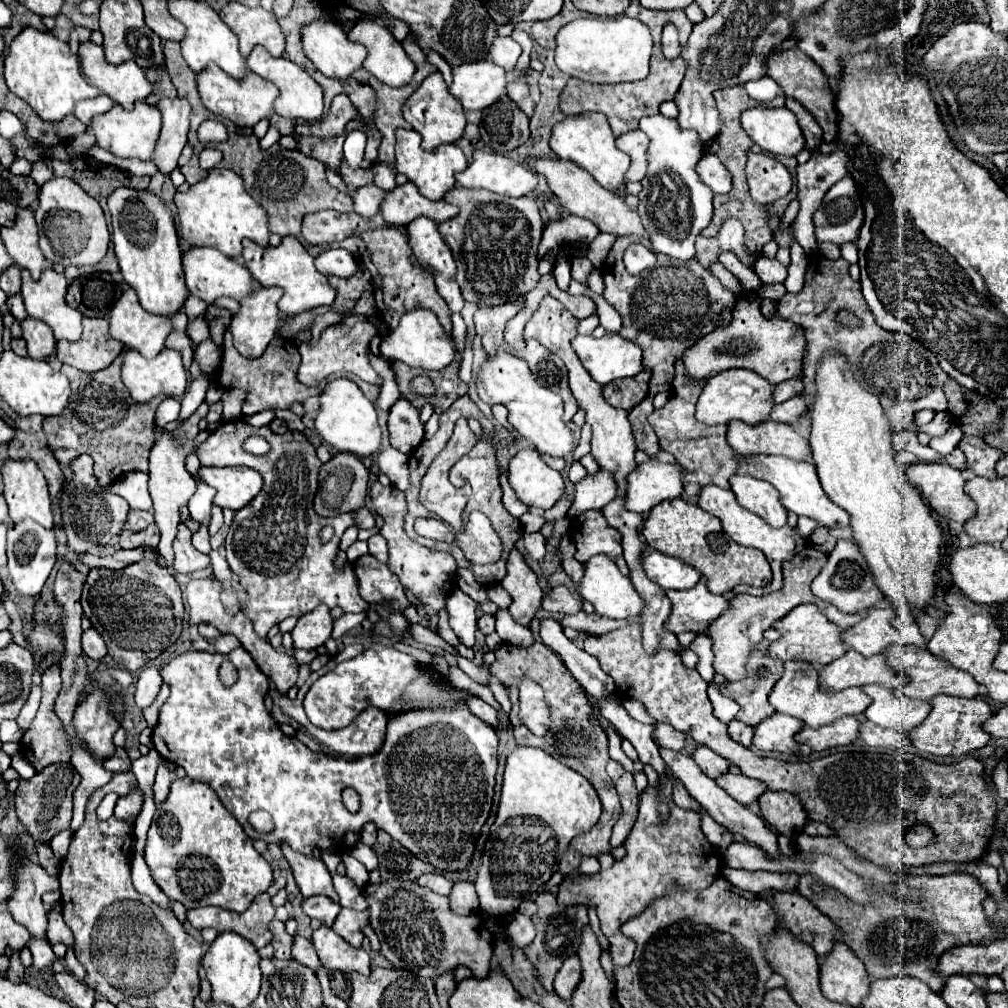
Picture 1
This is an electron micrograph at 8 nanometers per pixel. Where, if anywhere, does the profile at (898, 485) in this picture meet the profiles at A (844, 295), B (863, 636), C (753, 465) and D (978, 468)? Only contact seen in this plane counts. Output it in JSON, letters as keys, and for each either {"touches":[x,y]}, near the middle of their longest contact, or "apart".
{"A":{"touches":[859,383]},"B":{"touches":[895,612]},"C":{"touches":[827,494]},"D":"apart"}

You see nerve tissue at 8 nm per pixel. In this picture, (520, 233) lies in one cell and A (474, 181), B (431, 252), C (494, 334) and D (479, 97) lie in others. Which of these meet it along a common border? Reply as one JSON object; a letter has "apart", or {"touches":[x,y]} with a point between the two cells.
{"A":{"touches":[490,191]},"B":{"touches":[454,262]},"C":{"touches":[500,305]},"D":"apart"}

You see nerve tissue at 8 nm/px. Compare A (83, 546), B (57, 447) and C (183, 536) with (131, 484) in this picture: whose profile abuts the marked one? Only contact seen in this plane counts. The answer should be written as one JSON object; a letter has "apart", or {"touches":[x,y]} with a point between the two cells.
{"A":{"touches":[120,496]},"B":{"touches":[124,474]},"C":"apart"}

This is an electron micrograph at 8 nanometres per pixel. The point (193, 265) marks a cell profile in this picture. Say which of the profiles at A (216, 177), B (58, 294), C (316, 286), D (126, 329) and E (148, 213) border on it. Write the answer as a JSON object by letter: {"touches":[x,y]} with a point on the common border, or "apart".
{"A":{"touches":[218,250]},"B":"apart","C":{"touches":[249,272]},"D":"apart","E":{"touches":[184,274]}}

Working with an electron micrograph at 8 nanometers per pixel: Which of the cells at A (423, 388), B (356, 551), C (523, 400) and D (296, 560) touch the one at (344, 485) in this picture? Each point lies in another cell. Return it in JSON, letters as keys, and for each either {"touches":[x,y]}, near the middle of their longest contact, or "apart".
{"A":"apart","B":"apart","C":"apart","D":{"touches":[315,496]}}

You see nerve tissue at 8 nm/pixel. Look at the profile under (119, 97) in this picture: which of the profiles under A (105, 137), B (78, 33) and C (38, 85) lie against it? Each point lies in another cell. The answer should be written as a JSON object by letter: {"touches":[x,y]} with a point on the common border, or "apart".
{"A":{"touches":[128,109]},"B":{"touches":[80,45]},"C":{"touches":[84,76]}}

